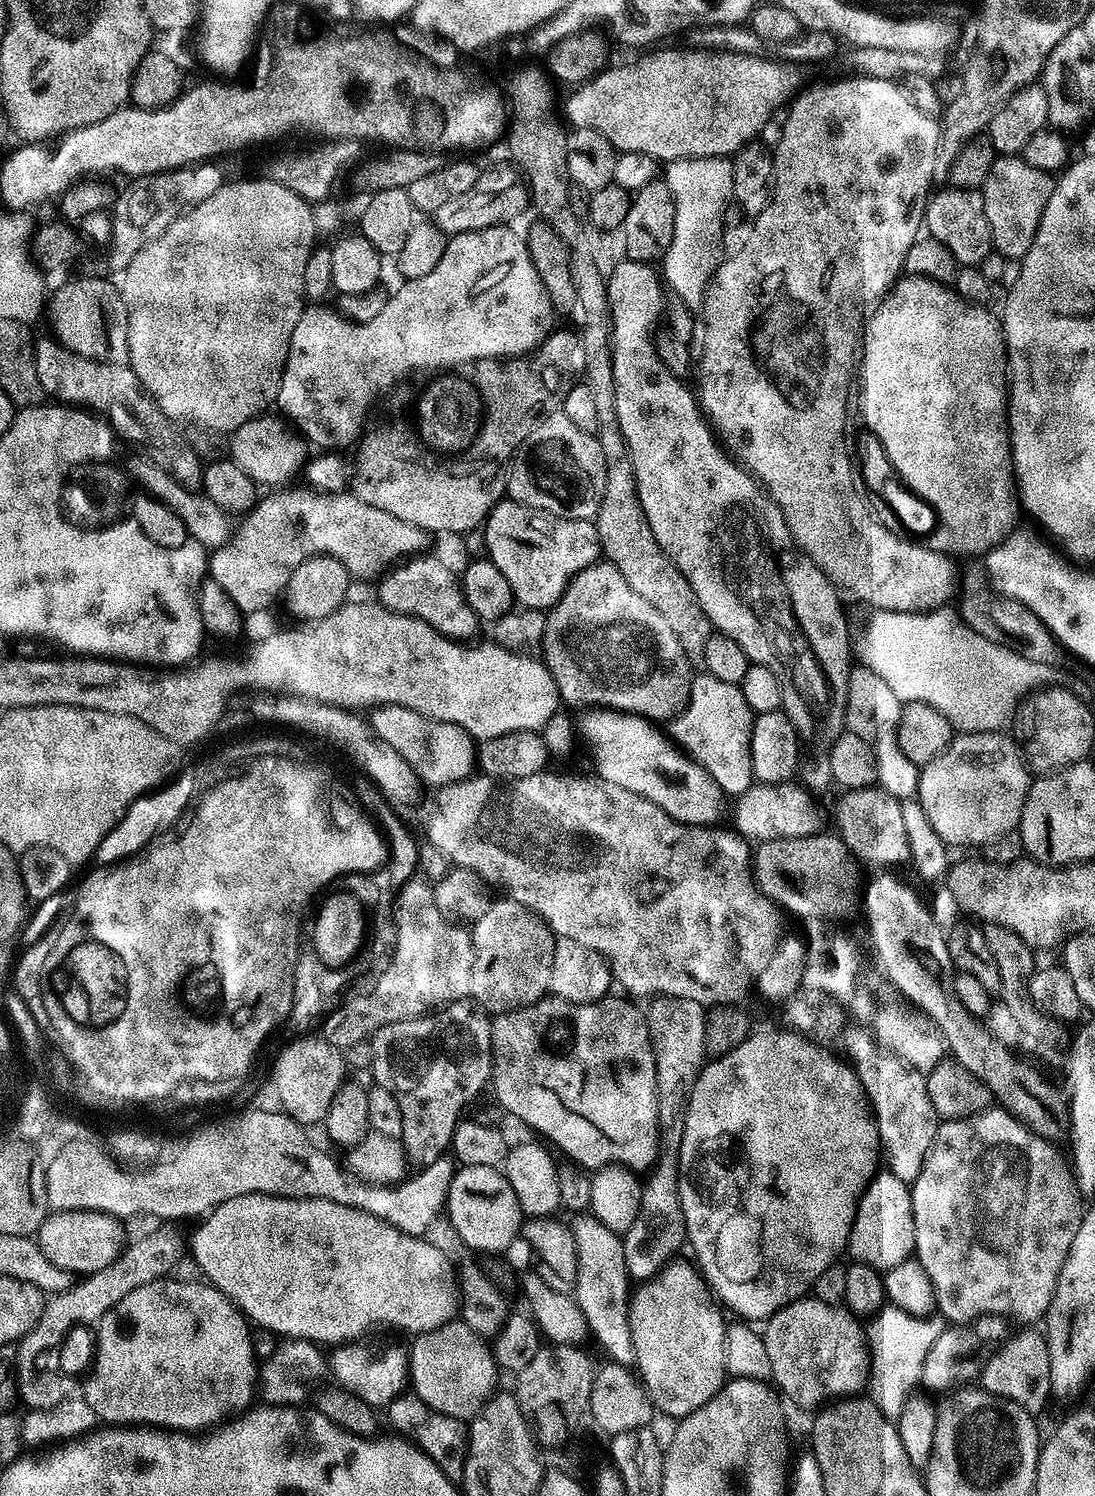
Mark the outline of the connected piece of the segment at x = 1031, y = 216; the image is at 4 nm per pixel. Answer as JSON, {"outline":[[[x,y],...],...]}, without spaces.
{"outline":[[[997,155],[982,189],[986,222],[990,222],[990,238],[995,251],[1009,261],[1016,262],[1026,254],[1026,250],[1030,250],[1034,234],[1038,234],[1038,222],[1042,222],[1042,210],[1046,210],[1046,202],[1050,202],[1055,185],[1053,173],[1030,166],[1023,155]]]}

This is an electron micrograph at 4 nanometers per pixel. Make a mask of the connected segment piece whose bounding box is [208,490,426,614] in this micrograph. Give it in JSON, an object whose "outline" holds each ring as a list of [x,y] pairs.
{"outline":[[[282,490],[273,491],[276,492],[273,496],[261,495],[259,499],[257,499],[256,505],[248,509],[246,515],[241,519],[245,520],[242,521],[241,524],[238,524],[238,529],[229,537],[229,540],[227,540],[221,548],[215,549],[208,558],[208,572],[210,573],[211,580],[218,582],[218,586],[222,586],[222,590],[226,590],[226,594],[230,596],[230,602],[232,602],[234,606],[238,606],[241,613],[248,614],[248,612],[256,612],[259,608],[266,607],[279,591],[281,593],[284,589],[287,589],[288,583],[290,582],[290,574],[294,574],[294,570],[298,565],[311,556],[319,556],[323,554],[338,558],[338,562],[342,562],[346,566],[349,577],[356,578],[356,576],[373,576],[373,578],[376,578],[385,570],[391,569],[401,558],[407,557],[409,554],[419,553],[421,549],[423,549],[420,548],[423,546],[424,540],[426,540],[426,533],[424,533],[423,530],[410,526],[406,522],[402,522],[402,518],[394,518],[394,514],[386,514],[386,510],[378,510],[378,506],[370,506],[370,502],[362,502],[362,498],[358,498],[351,491],[322,490],[318,496],[315,496],[312,492],[302,492],[300,490],[294,492],[278,491]]]}

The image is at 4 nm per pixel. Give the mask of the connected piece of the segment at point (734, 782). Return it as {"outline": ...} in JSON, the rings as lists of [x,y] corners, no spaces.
{"outline":[[[700,674],[692,681],[688,703],[671,721],[670,736],[691,759],[707,770],[724,793],[739,798],[754,783],[750,758],[753,719],[753,710],[746,706],[739,684]]]}

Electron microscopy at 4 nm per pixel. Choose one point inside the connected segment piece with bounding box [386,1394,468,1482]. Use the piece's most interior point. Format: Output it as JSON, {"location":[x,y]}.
{"location":[445,1440]}

